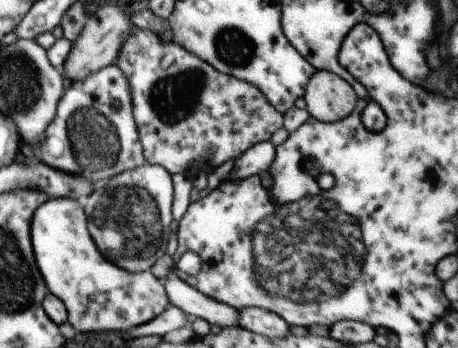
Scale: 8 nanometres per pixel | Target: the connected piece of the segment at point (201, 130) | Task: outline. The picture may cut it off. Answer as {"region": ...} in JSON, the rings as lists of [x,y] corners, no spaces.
{"region":[[[133,25],[115,64],[130,85],[134,121],[146,161],[162,165],[172,175],[182,174],[192,181],[200,173],[210,174],[257,143],[268,142],[283,127],[283,114],[255,84],[220,72],[174,42],[164,43],[150,29]]]}

